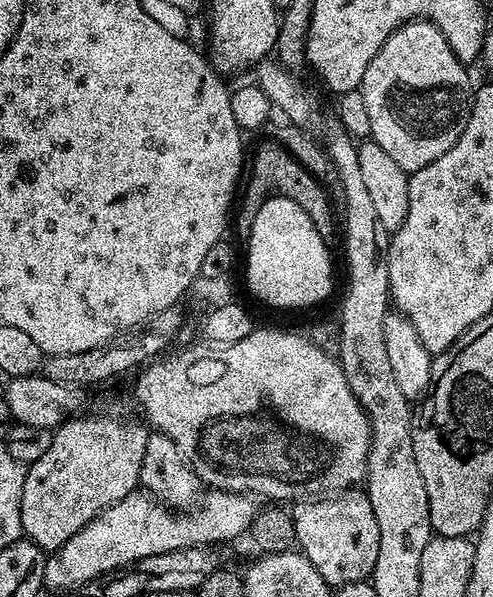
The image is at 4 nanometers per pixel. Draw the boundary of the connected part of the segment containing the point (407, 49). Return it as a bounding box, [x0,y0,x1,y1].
[360,20,464,174]

